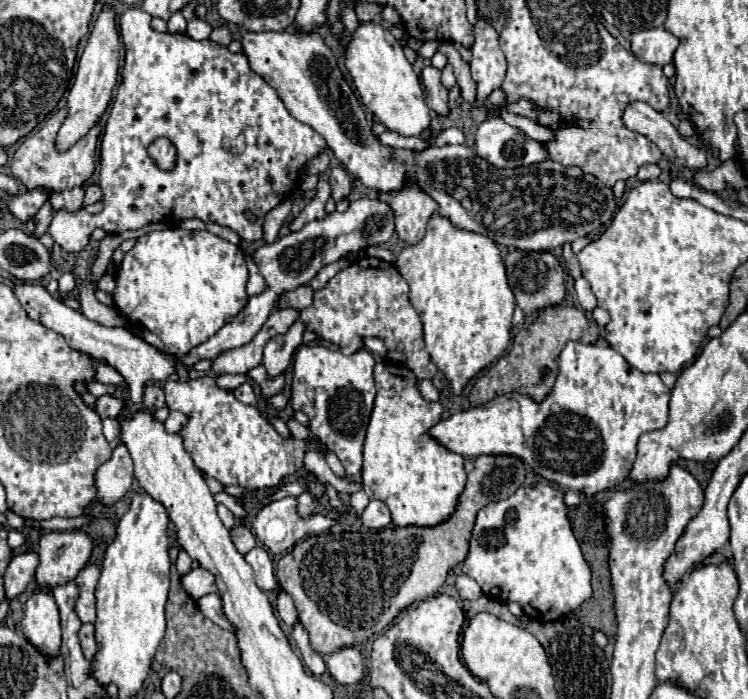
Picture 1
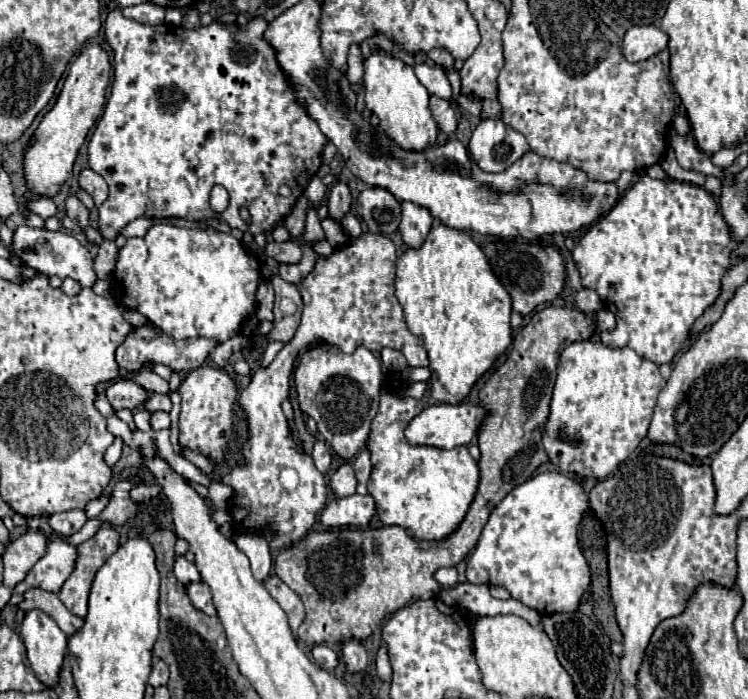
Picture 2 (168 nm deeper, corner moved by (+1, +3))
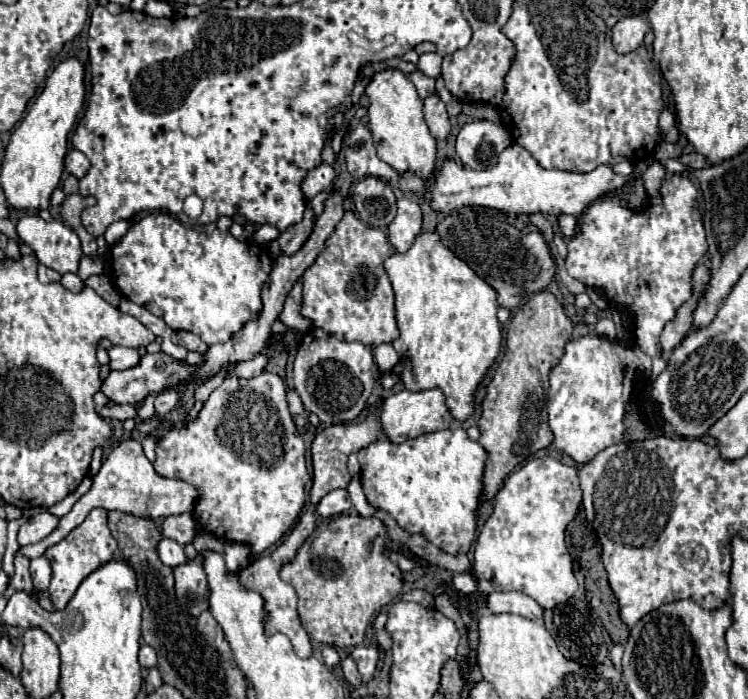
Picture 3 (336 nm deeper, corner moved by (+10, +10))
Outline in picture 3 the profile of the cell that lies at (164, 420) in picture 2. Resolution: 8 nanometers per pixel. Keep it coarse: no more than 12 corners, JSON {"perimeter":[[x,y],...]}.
{"perimeter":[[107,405],[103,418],[125,421],[137,415],[135,405]]}

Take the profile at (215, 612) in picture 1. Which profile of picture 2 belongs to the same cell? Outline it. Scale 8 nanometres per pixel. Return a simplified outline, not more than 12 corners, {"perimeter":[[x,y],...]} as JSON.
{"perimeter":[[190,584],[188,596],[194,608],[208,616],[216,616],[210,588]]}

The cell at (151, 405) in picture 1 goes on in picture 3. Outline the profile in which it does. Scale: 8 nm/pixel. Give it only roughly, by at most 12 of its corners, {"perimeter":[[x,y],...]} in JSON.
{"perimeter":[[175,389],[159,393],[157,415],[175,411],[181,395]]}

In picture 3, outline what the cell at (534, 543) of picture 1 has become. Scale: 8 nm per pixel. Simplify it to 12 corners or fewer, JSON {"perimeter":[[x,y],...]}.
{"perimeter":[[531,459],[495,497],[473,571],[543,609],[577,591],[577,469]]}

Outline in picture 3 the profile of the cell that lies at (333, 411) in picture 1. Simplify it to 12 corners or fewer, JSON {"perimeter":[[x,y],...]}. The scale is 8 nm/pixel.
{"perimeter":[[311,329],[293,377],[321,423],[349,423],[375,385],[363,343]]}

